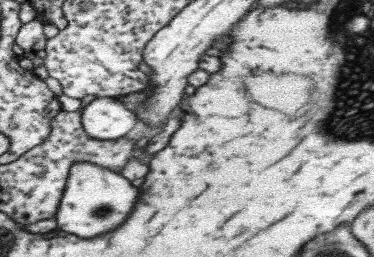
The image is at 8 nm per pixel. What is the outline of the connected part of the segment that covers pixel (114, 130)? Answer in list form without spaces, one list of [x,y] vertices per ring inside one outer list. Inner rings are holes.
[[[96,97],[80,113],[82,128],[91,139],[123,138],[138,120],[117,98]]]

